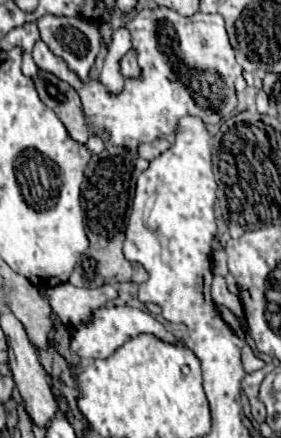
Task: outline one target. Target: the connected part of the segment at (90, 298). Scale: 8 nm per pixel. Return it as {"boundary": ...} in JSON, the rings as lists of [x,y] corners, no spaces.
{"boundary":[[[63,283],[45,291],[53,313],[63,321],[63,325],[81,327],[87,323],[97,309],[115,301],[119,297],[113,285],[103,285],[99,289],[81,289],[71,283]]]}

